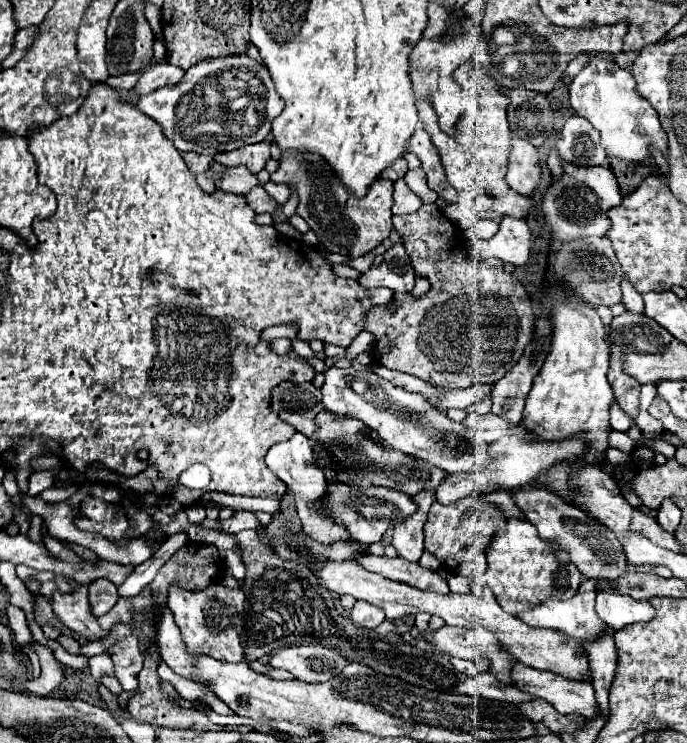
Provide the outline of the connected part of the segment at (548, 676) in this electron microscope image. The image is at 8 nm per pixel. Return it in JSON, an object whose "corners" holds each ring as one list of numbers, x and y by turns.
{"corners":[[512,661,512,683,524,693,546,699,558,713,578,713,582,717,598,713,590,681,570,681,556,673]]}

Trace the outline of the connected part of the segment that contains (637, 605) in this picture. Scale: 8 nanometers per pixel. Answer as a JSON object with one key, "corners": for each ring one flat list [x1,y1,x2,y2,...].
{"corners":[[598,593,596,613,614,631,638,621,650,621,654,617,654,609,648,601,636,601,626,595,610,593]]}

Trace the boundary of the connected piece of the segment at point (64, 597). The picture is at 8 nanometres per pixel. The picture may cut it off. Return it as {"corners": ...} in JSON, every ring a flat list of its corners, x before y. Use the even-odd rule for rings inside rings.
{"corners":[[82,585,74,593,54,593,50,597,50,605,52,605,56,617,66,627,88,637,90,641,96,641,96,639,104,637,108,631,100,629,96,617,92,615,92,605,88,601,88,587,90,585]]}

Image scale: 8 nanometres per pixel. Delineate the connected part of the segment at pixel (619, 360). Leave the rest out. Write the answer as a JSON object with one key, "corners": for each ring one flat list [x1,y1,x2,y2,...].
{"corners":[[612,343,612,355,610,355,610,369,608,369,608,381,614,389,616,403,630,415,638,415,638,397,640,397,640,383,624,371,624,355,622,349]]}

